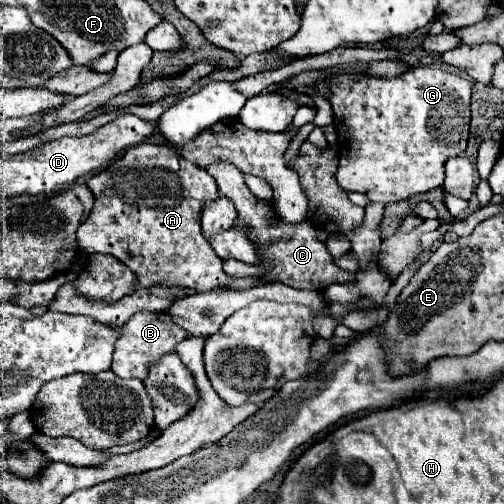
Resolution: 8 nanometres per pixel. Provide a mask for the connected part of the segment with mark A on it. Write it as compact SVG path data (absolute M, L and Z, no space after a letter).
M140 143L126 149L124 157L88 179L94 195L94 209L78 229L78 245L86 253L106 253L116 257L136 275L136 289L154 285L176 285L194 291L218 287L248 289L258 287L258 279L232 279L222 269L222 259L214 253L200 229L200 215L206 201L218 199L214 179L188 161L182 161L170 147Z

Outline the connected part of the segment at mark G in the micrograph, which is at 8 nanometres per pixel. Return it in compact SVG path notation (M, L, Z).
M416 67L394 79L366 75L352 77L352 73L342 73L330 77L326 85L330 89L334 129L340 149L338 185L346 191L364 193L370 201L378 201L384 205L408 199L418 193L426 193L430 189L442 187L446 161L466 151L472 93L472 81L468 79L442 69Z

